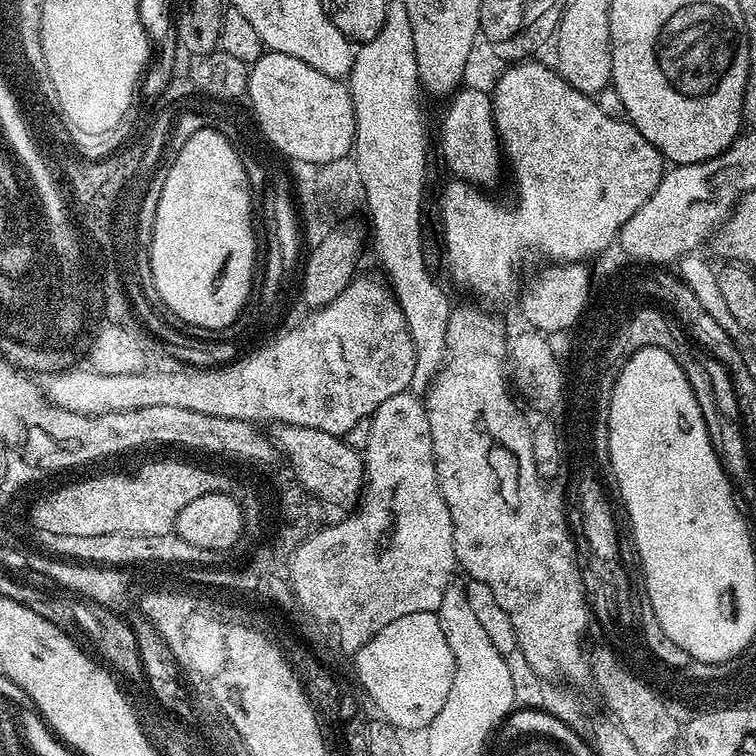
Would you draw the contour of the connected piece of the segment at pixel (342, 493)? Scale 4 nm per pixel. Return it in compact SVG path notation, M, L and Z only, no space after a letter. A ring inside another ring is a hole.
M278 424L271 429L272 443L279 455L288 459L294 475L300 479L299 487L312 492L325 505L337 504L343 510L352 510L360 503L364 490L364 457L348 445L347 439L326 434L326 430L310 430L310 426Z

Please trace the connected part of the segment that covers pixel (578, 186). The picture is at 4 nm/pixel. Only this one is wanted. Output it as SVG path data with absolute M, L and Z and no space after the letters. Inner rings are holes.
M528 58L523 62L513 63L505 67L504 72L497 80L495 88L491 91L492 97L492 121L496 123L496 133L500 136L500 146L503 159L512 167L512 176L516 179L516 205L513 208L507 208L504 204L499 204L496 200L488 197L487 191L481 190L477 185L468 184L465 180L455 178L449 179L449 184L440 192L440 236L444 239L444 260L448 263L448 272L465 288L468 292L473 292L476 296L481 296L484 300L493 300L500 304L503 300L508 300L517 295L518 285L522 280L522 269L525 267L528 254L538 257L542 252L548 252L548 256L584 256L585 252L596 252L596 248L603 248L606 253L613 247L614 241L619 237L622 226L654 194L660 179L664 177L666 171L666 161L653 144L646 142L642 134L627 119L619 120L610 118L607 114L602 114L598 110L595 99L589 93L574 90L574 86L560 77L555 67L544 64L535 64L535 59Z

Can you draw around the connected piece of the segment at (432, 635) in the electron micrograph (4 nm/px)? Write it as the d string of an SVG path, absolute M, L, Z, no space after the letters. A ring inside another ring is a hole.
M430 611L406 614L405 617L387 623L378 634L359 648L352 663L361 689L381 717L408 734L412 734L414 730L425 731L438 716L447 695L450 694L456 669L454 654L446 640L438 615Z

